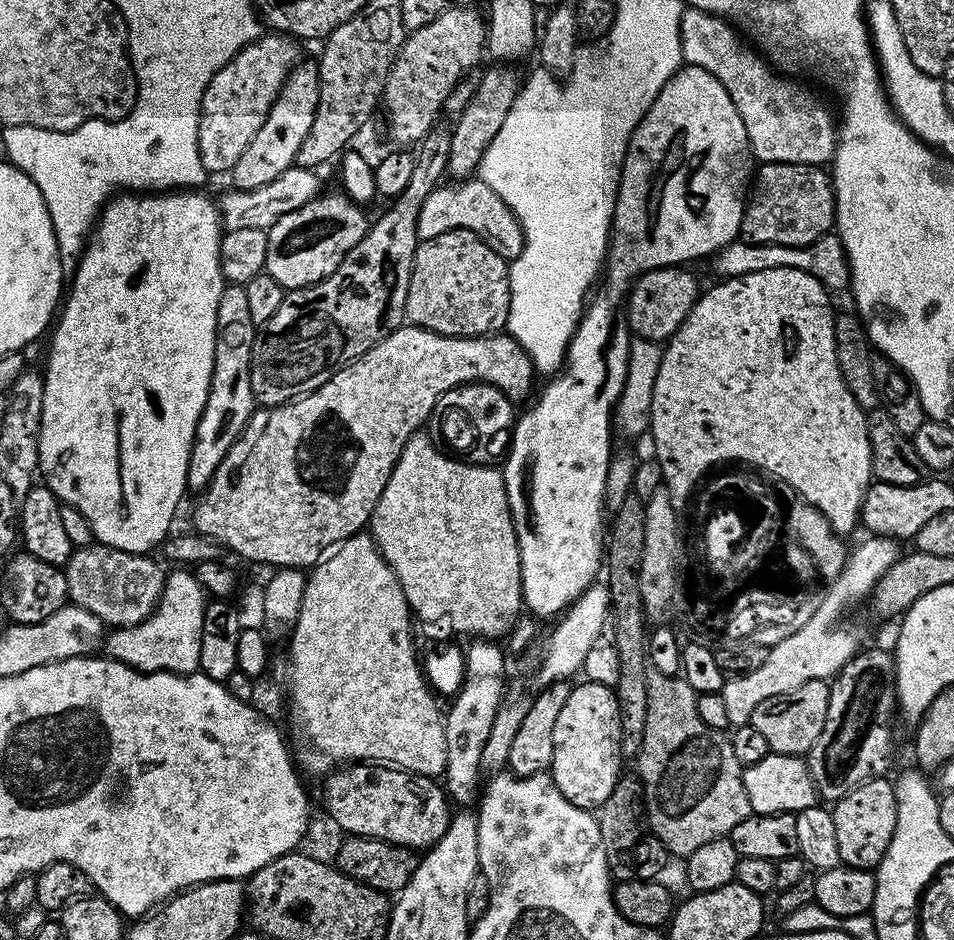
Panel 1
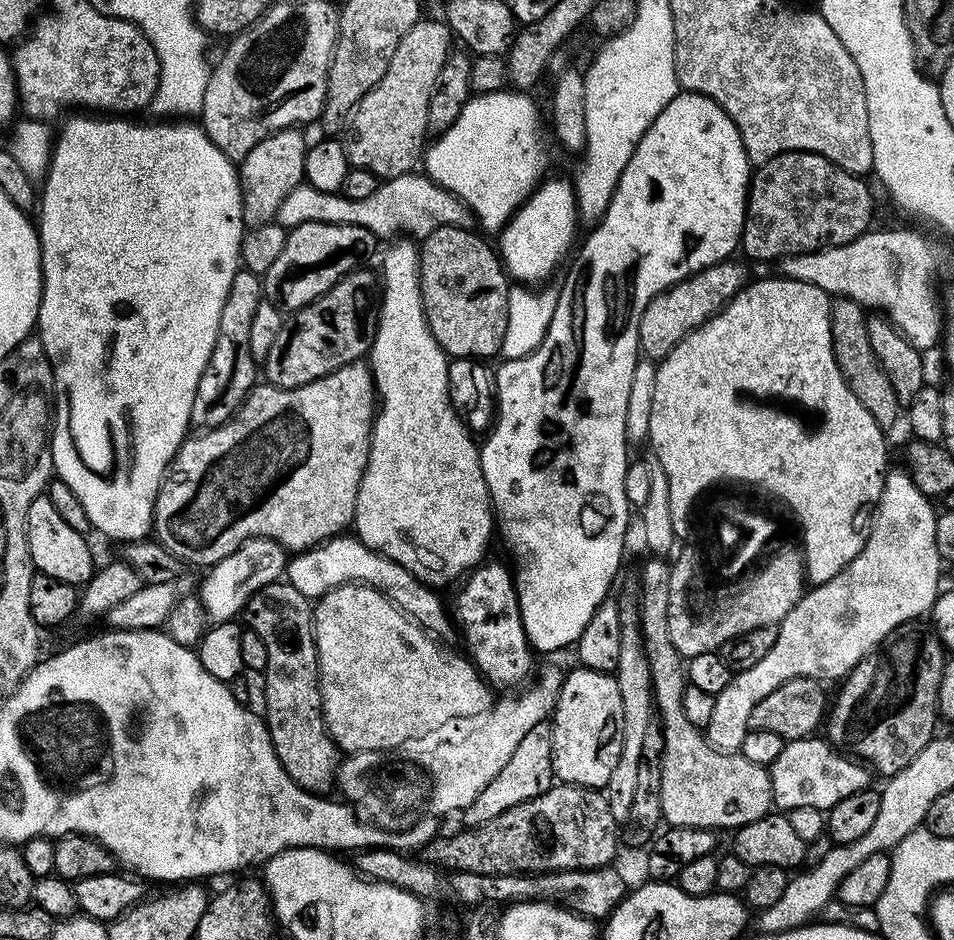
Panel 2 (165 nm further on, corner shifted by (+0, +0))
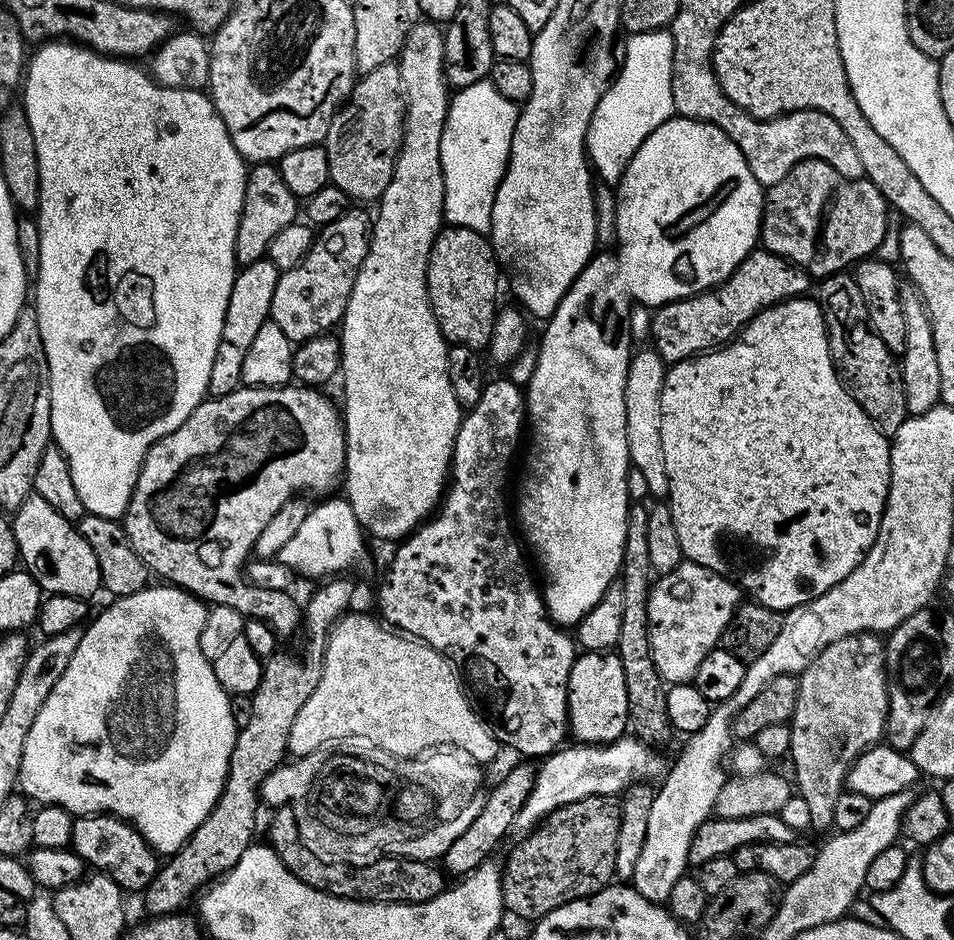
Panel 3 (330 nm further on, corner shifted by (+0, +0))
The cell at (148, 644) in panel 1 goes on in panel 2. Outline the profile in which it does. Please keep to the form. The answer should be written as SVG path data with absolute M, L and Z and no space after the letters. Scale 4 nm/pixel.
M256 536L234 554L222 558L217 564L211 565L204 578L199 581L198 595L208 619L212 622L232 622L244 611L244 603L256 593L259 588L271 588L277 583L276 580L285 575L290 556L285 547L270 537Z

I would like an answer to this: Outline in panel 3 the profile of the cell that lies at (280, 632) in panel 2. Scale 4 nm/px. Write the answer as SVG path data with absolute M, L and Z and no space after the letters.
M241 386L233 390L225 396L214 396L205 398L190 414L190 418L186 418L186 422L182 422L182 426L178 426L178 430L174 430L170 434L166 434L162 439L156 440L154 446L150 446L150 450L146 454L144 464L140 468L138 474L138 482L132 491L132 497L128 503L128 509L124 511L122 523L124 532L128 536L130 546L134 546L134 550L138 554L138 558L142 558L142 562L148 568L149 573L161 576L161 581L167 582L169 585L184 589L185 592L192 593L193 596L199 596L201 600L209 605L221 604L222 606L230 606L234 610L238 610L238 614L242 614L250 620L264 620L271 626L277 637L292 636L301 631L302 628L302 608L292 597L291 591L283 592L282 590L262 590L262 586L254 586L249 584L244 578L244 566L248 563L253 555L256 547L256 539L258 534L262 534L262 530L266 526L266 522L270 522L270 518L274 518L274 514L278 514L278 510L288 500L293 499L303 488L309 488L312 492L324 492L320 494L328 494L332 487L341 483L344 475L344 421L342 412L339 407L336 408L323 396L323 391L317 390L312 386L281 386L278 388L254 388L251 386Z

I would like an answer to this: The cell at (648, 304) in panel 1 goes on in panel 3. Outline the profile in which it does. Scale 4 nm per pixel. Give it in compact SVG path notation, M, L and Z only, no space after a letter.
M757 246L746 254L746 258L742 258L739 266L721 284L717 284L714 288L707 288L705 292L659 305L651 313L651 347L668 366L674 365L680 360L688 360L692 356L698 356L713 348L719 348L721 344L726 344L729 340L734 339L762 310L780 304L783 300L804 296L807 293L808 283L810 283L808 273L803 272L798 265L791 264L790 261L778 254L767 252L762 246Z

